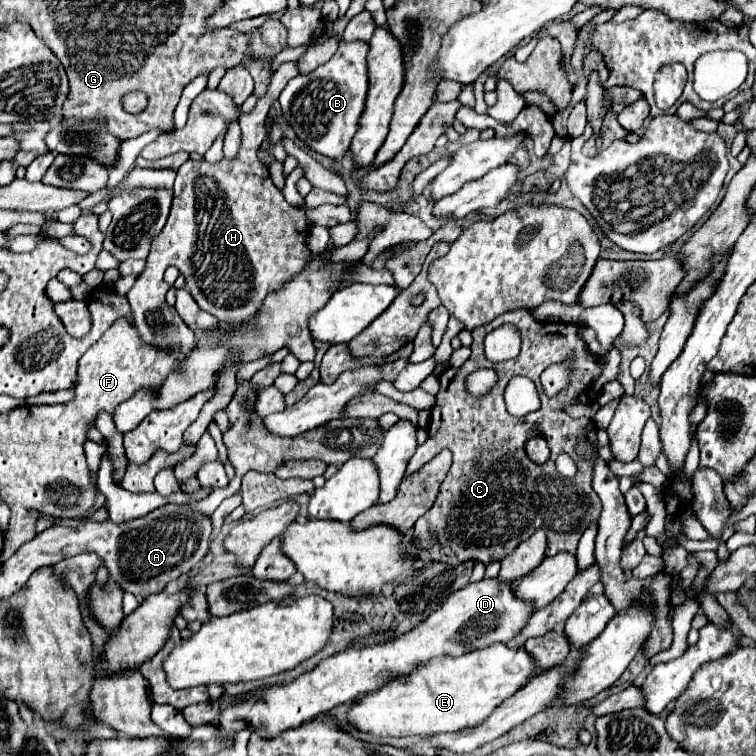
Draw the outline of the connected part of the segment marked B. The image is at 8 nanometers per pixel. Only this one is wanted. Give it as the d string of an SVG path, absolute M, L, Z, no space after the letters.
M339 41L337 53L327 63L309 75L297 75L291 79L279 97L283 117L295 129L297 137L313 151L331 159L341 159L349 151L351 139L359 127L359 117L363 113L369 87L365 61L367 51L367 43Z

